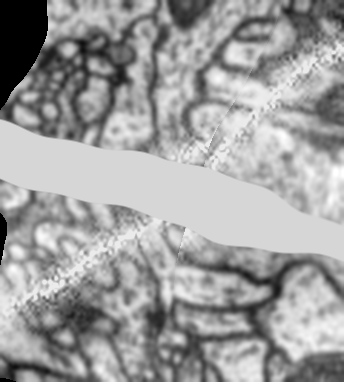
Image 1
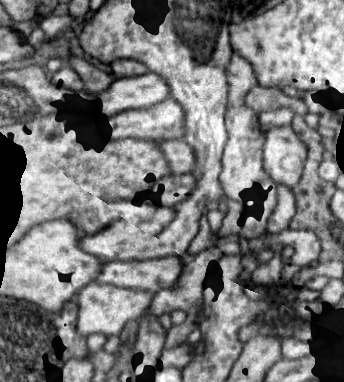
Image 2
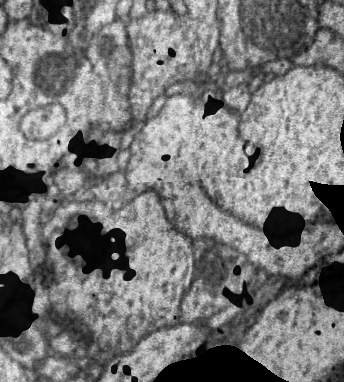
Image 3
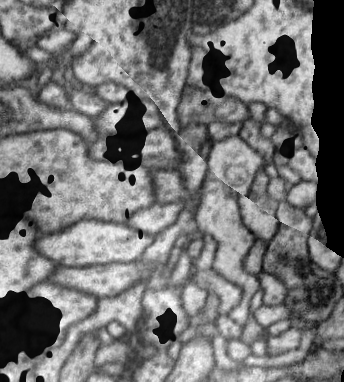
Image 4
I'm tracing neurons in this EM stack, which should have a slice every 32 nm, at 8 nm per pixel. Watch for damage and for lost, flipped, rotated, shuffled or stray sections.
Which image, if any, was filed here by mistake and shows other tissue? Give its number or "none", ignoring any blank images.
3

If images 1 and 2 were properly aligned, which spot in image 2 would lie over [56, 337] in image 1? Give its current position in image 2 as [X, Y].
[298, 351]

